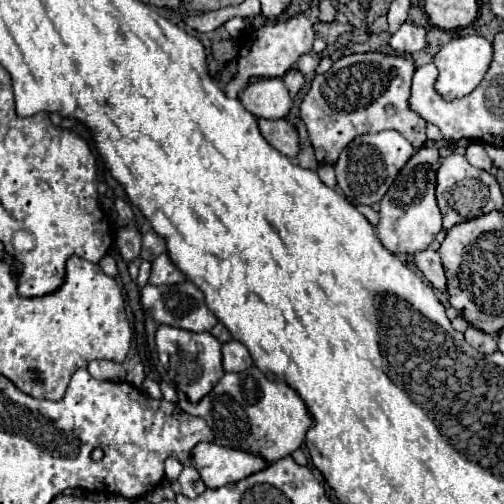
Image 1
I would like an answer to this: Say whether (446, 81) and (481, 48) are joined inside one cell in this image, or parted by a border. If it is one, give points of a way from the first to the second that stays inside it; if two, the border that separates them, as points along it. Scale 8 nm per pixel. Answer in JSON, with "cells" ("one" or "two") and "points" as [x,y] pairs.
{"cells":"one","points":[[451,84],[477,55]]}

